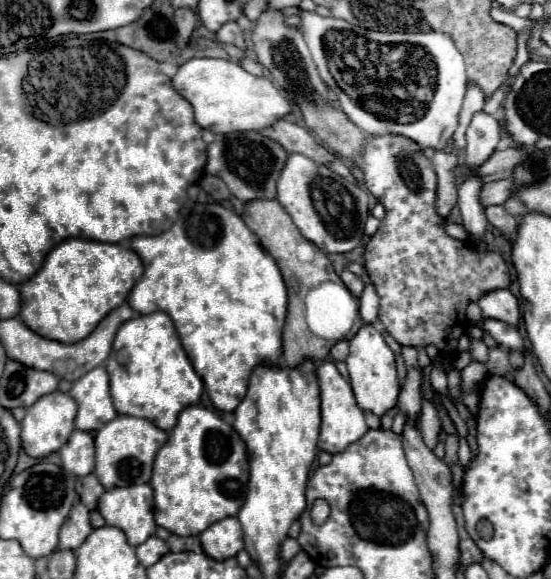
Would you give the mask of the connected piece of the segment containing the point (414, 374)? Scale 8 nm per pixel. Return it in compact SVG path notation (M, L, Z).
M403 348L401 356L405 360L407 366L407 376L405 376L405 384L401 388L397 406L401 412L407 414L407 418L411 422L419 422L419 412L421 412L421 382L423 382L423 374L421 368L417 364L417 350L415 348Z

